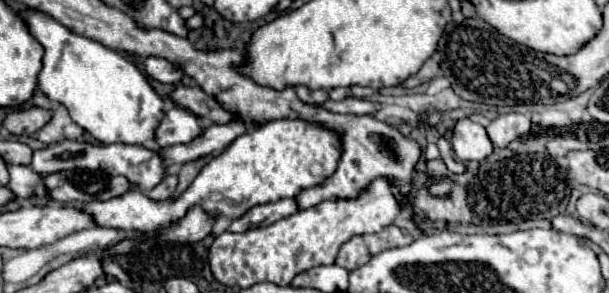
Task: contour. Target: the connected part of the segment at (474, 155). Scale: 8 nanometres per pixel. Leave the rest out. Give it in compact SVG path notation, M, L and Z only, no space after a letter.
M468 117L456 121L452 147L460 161L484 161L494 149L486 129L478 123L472 123Z

